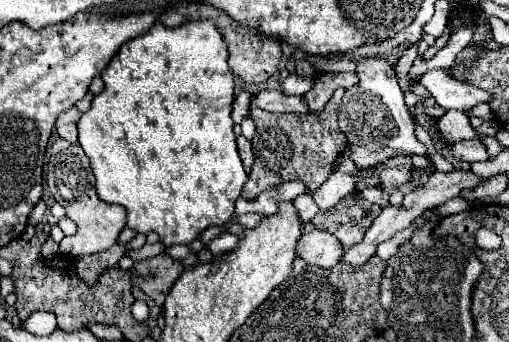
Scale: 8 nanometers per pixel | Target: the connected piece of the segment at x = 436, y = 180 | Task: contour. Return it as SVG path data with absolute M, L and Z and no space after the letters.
M432 171L432 175L428 177L426 185L422 185L420 189L410 191L410 193L404 197L402 205L386 205L386 207L382 209L382 213L374 219L374 223L370 225L370 229L366 231L364 239L362 239L358 245L348 247L348 249L344 251L342 261L346 261L346 263L352 265L352 267L366 263L366 261L376 253L376 247L378 247L382 241L388 241L390 237L394 237L394 233L398 233L398 231L402 231L402 229L410 227L410 225L412 225L422 213L426 213L428 209L434 209L434 207L446 203L448 199L460 195L462 189L470 189L470 187L474 187L474 185L478 185L478 183L482 183L482 179L476 177L476 175L470 173L470 171L450 171L450 173Z

